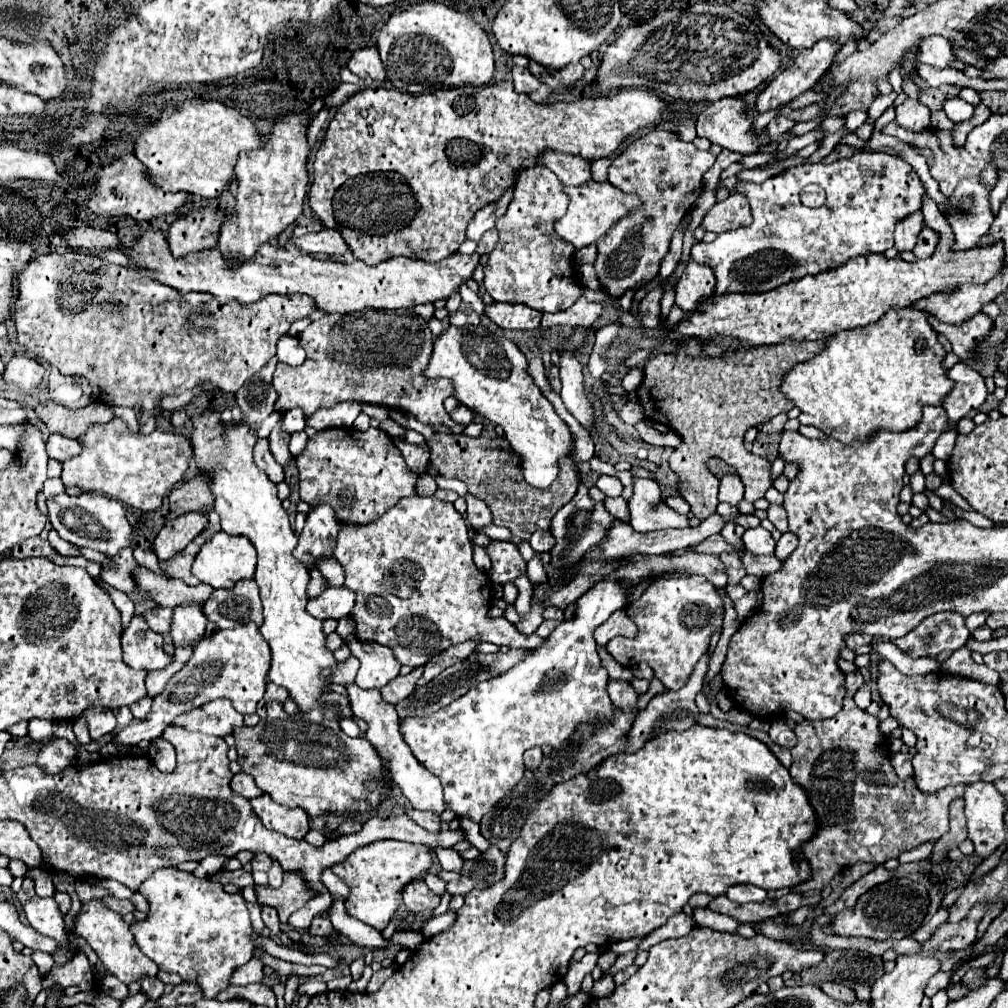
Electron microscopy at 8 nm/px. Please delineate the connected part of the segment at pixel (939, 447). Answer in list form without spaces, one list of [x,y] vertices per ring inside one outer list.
[[[944,431],[942,433],[942,437],[938,439],[938,443],[936,443],[936,447],[934,447],[934,451],[932,451],[932,455],[936,457],[936,459],[942,459],[942,461],[948,461],[948,457],[950,457],[950,453],[952,453],[952,447],[954,447],[954,439],[956,439],[956,433],[954,431]]]

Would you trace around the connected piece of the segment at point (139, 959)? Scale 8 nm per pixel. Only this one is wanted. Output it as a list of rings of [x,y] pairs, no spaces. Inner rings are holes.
[[[92,899],[90,903],[82,905],[82,911],[76,919],[76,931],[74,933],[84,937],[90,943],[90,947],[94,949],[98,959],[104,963],[104,967],[110,973],[114,973],[122,983],[130,985],[134,981],[140,981],[142,977],[156,977],[156,973],[158,973],[156,963],[150,957],[146,957],[138,949],[138,945],[134,945],[134,937],[128,929],[128,923],[122,921],[122,915],[106,909],[100,899]]]

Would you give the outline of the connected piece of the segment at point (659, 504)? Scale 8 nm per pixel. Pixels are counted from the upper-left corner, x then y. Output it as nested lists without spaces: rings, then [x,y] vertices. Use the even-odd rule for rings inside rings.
[[[634,477],[634,491],[628,501],[630,509],[630,525],[640,531],[648,533],[654,529],[684,529],[688,527],[688,517],[670,509],[660,493],[660,487],[654,479]]]

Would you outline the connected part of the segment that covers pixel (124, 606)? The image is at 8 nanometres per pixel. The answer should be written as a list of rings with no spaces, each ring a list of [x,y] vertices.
[[[101,581],[99,585],[105,588],[105,590],[110,595],[114,605],[120,611],[122,629],[125,630],[128,627],[132,617],[134,616],[133,602],[124,592],[116,590],[115,588],[107,585],[103,581]]]

